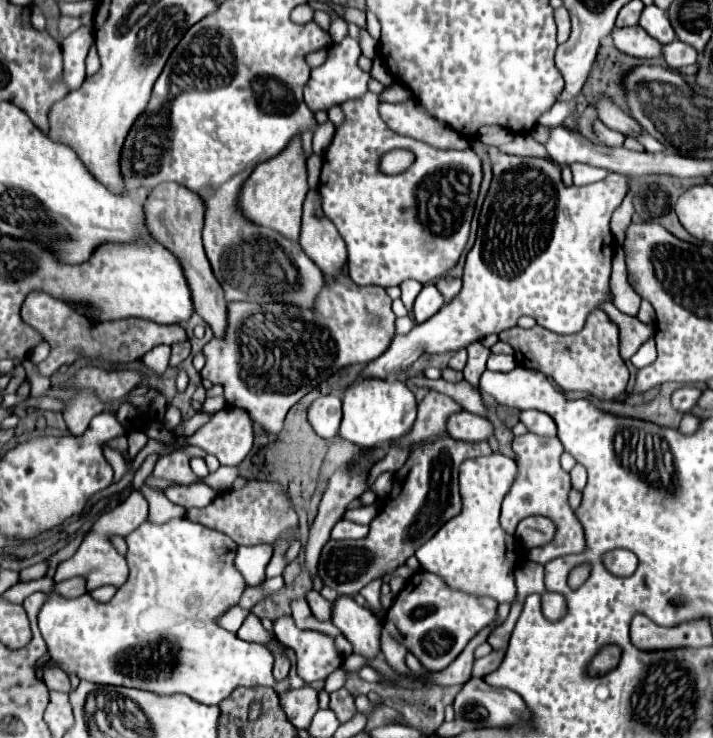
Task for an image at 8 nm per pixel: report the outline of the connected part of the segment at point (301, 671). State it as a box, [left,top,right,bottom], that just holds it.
[275,616,343,682]

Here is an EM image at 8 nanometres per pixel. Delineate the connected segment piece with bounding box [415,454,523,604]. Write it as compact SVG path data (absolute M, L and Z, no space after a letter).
M503 454L465 460L459 472L463 510L415 552L421 568L441 576L453 590L513 604L517 598L513 570L523 560L523 546L511 534L503 532L499 524L499 510L515 478L517 464L513 458Z

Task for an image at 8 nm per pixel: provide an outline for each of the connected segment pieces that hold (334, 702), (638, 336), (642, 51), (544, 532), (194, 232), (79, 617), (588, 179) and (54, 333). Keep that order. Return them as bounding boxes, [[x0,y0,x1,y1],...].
[[329,688,357,722],[601,302,655,360],[613,26,663,58],[515,516,557,548],[145,184,227,338],[1,518,289,706],[571,164,609,186],[21,290,187,376]]

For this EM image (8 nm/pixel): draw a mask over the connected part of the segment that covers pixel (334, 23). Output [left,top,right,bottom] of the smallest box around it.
[329,10,347,42]

